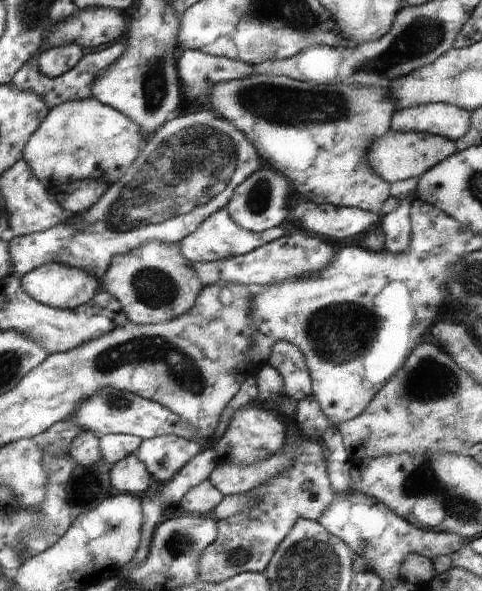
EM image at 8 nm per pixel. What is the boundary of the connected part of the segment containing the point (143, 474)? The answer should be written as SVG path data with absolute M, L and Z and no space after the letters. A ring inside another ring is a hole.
M136 453L114 463L109 473L113 488L133 495L143 493L149 487L152 478L147 466L137 457Z

